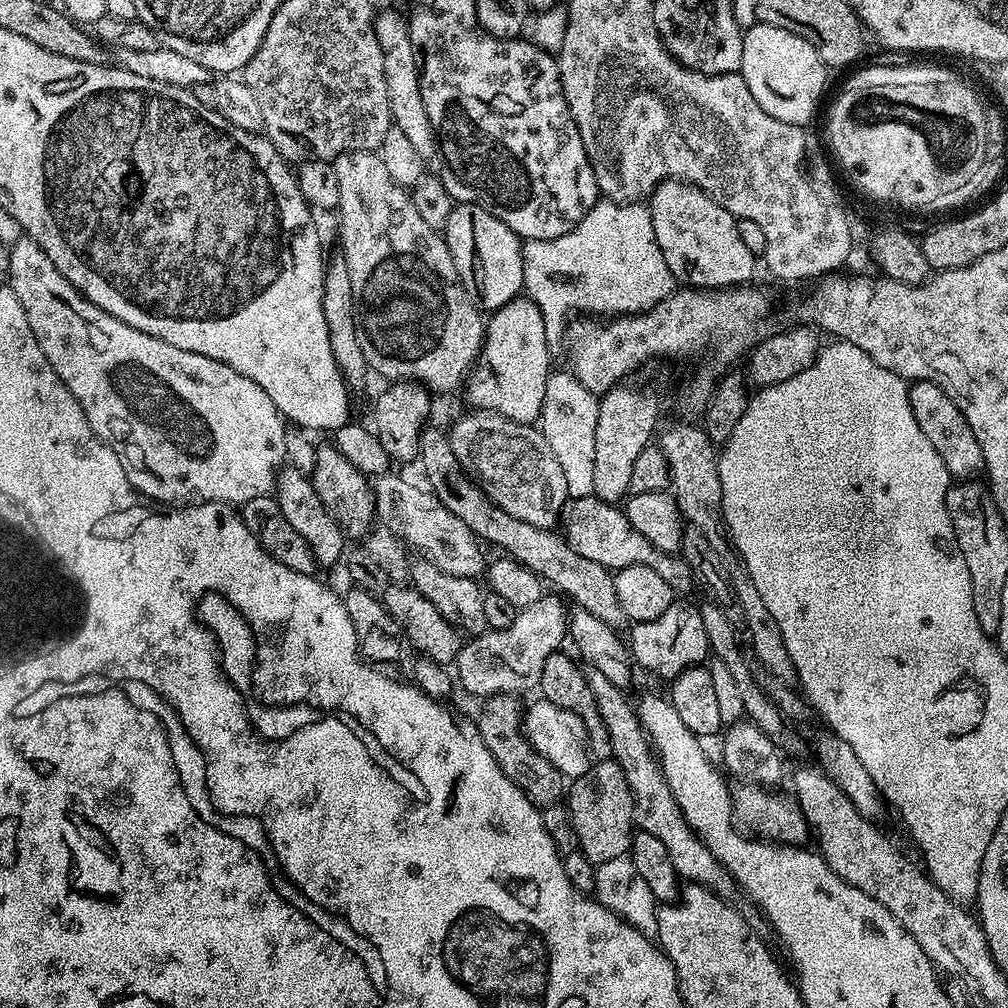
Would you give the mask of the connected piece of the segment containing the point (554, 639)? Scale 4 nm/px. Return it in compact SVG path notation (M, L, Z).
M546 594L534 606L519 609L516 617L504 629L485 630L473 635L463 645L454 661L454 676L472 696L487 698L505 694L521 694L539 689L542 666L566 640L569 613L564 612L565 601L556 594Z

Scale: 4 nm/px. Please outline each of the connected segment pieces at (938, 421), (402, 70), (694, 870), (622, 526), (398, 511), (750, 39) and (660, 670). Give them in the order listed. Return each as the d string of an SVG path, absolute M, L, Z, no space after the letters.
M915 381L908 389L908 397L910 410L914 410L914 422L918 422L918 427L922 434L926 434L930 446L938 450L938 458L942 458L949 477L960 482L975 477L976 471L979 473L982 468L980 447L978 438L974 430L970 430L970 422L966 422L962 410L958 410L958 406L954 406L952 399L938 386L934 386L934 382Z
M384 12L375 17L378 46L382 46L384 65L386 66L386 86L390 94L390 110L393 125L402 130L414 145L414 150L425 158L435 157L438 152L436 132L430 126L430 118L426 118L426 106L422 106L422 90L420 89L420 65L418 48L408 33L408 21L396 12Z
M588 668L586 675L590 690L594 694L594 702L598 702L598 714L602 722L606 722L606 730L610 733L612 755L616 764L622 766L622 774L626 774L626 782L630 786L635 827L660 839L662 846L666 846L666 854L670 854L670 862L674 862L677 876L712 889L717 896L731 897L732 888L734 892L732 876L686 822L670 786L664 780L660 762L654 755L652 741L640 724L640 717L633 701L631 704L624 697L625 689L614 686L614 682L610 682L610 678L604 677L600 671Z
M595 496L575 497L569 499L562 513L562 535L582 558L590 558L590 562L598 562L598 566L609 570L619 570L626 566L650 566L654 574L659 574L662 582L670 585L673 593L688 592L694 588L692 569L680 554L658 550L624 517L617 505L597 500Z
M389 470L370 480L379 523L390 529L409 549L417 548L419 555L429 560L439 572L471 580L483 577L486 572L485 549L470 526L454 518L454 514L450 514L450 510L446 510L446 506L442 506L439 498L427 487L419 488L418 485L395 476L394 472Z
M755 23L743 29L742 62L738 75L750 86L754 102L770 114L787 124L808 126L816 107L820 104L820 95L824 92L824 72L826 66L818 58L814 46L790 30L778 26Z
M673 602L666 610L666 614L658 614L658 618L654 618L650 622L642 622L641 624L633 623L632 640L630 639L630 655L637 665L640 664L648 672L653 672L656 676L661 676L665 682L671 682L676 679L678 674L682 674L688 668L695 668L703 665L709 659L710 651L706 630L703 629L702 614L699 607L694 603L680 604Z

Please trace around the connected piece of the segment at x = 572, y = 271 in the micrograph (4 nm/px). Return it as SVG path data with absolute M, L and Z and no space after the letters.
M601 198L588 211L586 218L578 222L573 232L553 240L525 240L524 292L542 310L549 343L563 339L570 319L579 314L604 318L627 316L633 312L649 312L658 302L677 291L678 282L662 258L662 250L654 238L654 222L650 218L648 204L616 204Z

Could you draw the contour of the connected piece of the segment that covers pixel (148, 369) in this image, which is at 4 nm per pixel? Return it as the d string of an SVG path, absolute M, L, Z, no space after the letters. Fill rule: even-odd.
M23 236L18 243L11 245L8 253L10 254L10 266L6 273L6 282L14 290L14 294L18 294L18 302L22 302L22 310L26 310L30 330L34 330L34 338L38 342L42 354L46 354L50 366L54 366L58 378L62 378L62 382L70 390L70 394L74 394L74 398L82 406L82 410L86 414L86 422L90 422L96 437L104 444L108 444L110 450L114 450L114 454L118 454L118 462L122 462L122 470L126 470L126 478L130 478L132 485L143 496L148 496L165 506L176 506L181 502L215 502L242 506L246 502L250 502L250 498L269 495L275 489L277 471L286 460L284 452L286 420L280 415L274 402L270 402L270 394L266 394L266 390L262 390L262 386L258 386L258 382L250 382L250 378L246 378L246 374L238 374L238 370L234 370L228 364L218 362L214 358L206 358L202 354L194 354L190 350L178 350L178 346L170 346L170 342L162 342L158 338L106 314L106 310L94 306L94 302L87 300L69 280L62 278L58 266L54 266L54 262L50 262L50 258L46 258L46 250L42 250L42 246L38 246L38 242L34 242L28 236Z

